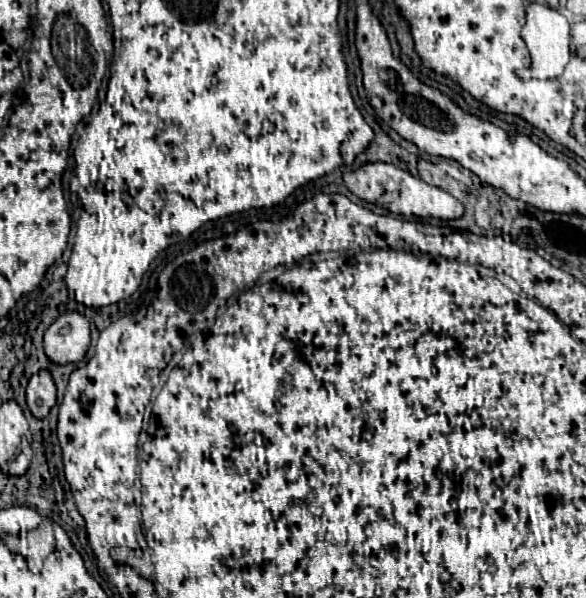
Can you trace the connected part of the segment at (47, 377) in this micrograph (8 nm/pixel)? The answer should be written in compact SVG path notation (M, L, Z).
M40 370L34 374L26 388L28 408L36 418L46 418L50 408L56 404L56 384L48 370Z

